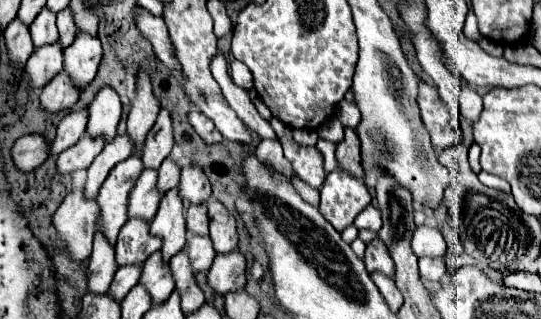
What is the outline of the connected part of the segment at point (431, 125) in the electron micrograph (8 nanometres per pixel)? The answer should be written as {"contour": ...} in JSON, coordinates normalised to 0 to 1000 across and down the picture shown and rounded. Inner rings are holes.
{"contour":[[[774,248],[771,329],[778,348],[782,398],[793,411],[804,467],[823,467],[841,448],[852,448],[852,411],[837,404],[826,329],[811,310],[808,273],[789,266],[782,248]]]}

